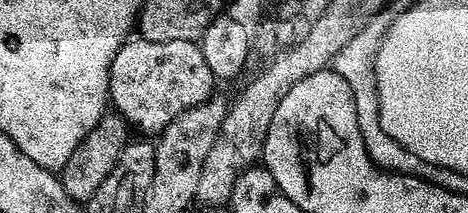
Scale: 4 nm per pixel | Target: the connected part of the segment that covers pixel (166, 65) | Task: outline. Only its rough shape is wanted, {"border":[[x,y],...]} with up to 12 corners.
{"border":[[123,44],[110,100],[161,134],[215,95],[202,45]]}

